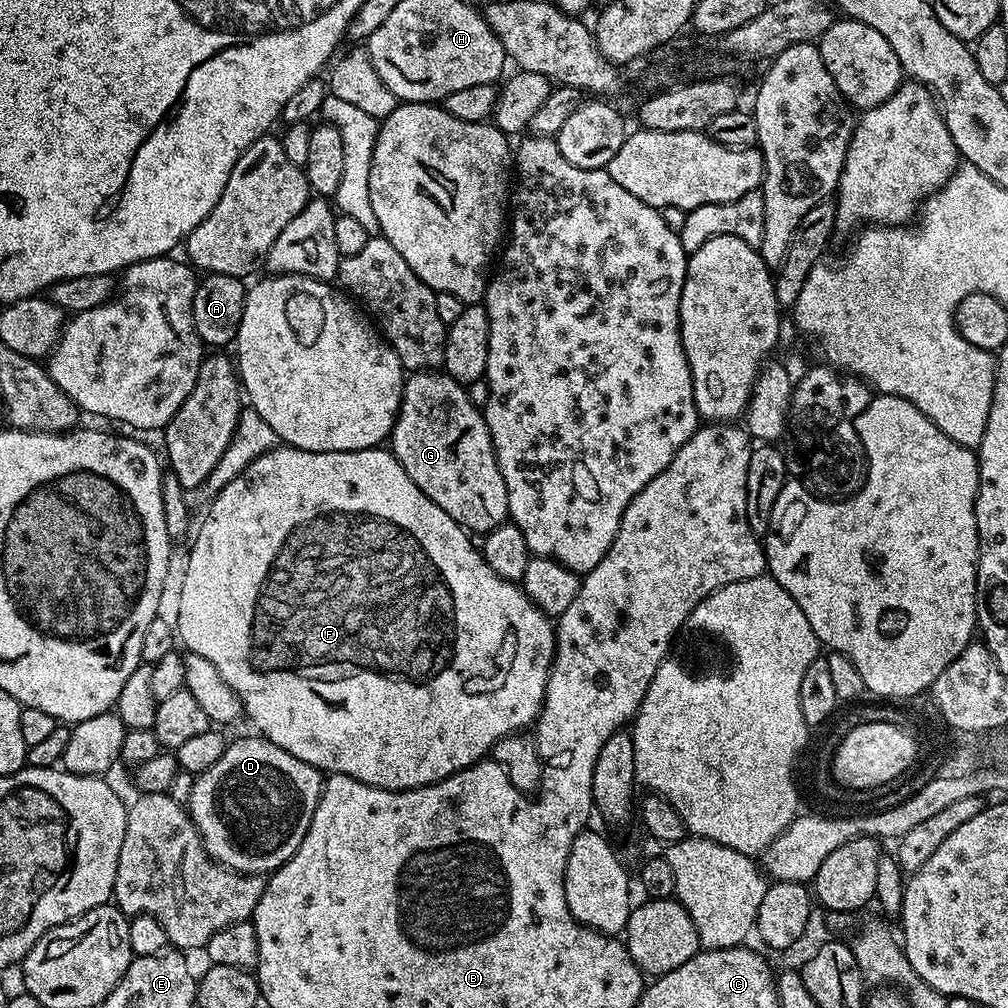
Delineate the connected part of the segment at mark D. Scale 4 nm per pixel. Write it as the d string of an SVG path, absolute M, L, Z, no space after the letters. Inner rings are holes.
M259 734L232 740L228 749L210 766L210 770L199 773L194 790L187 802L188 815L196 823L197 830L211 860L229 868L232 872L243 872L246 876L264 876L276 871L298 850L308 829L310 818L320 801L322 773L320 769L286 754L274 742Z

